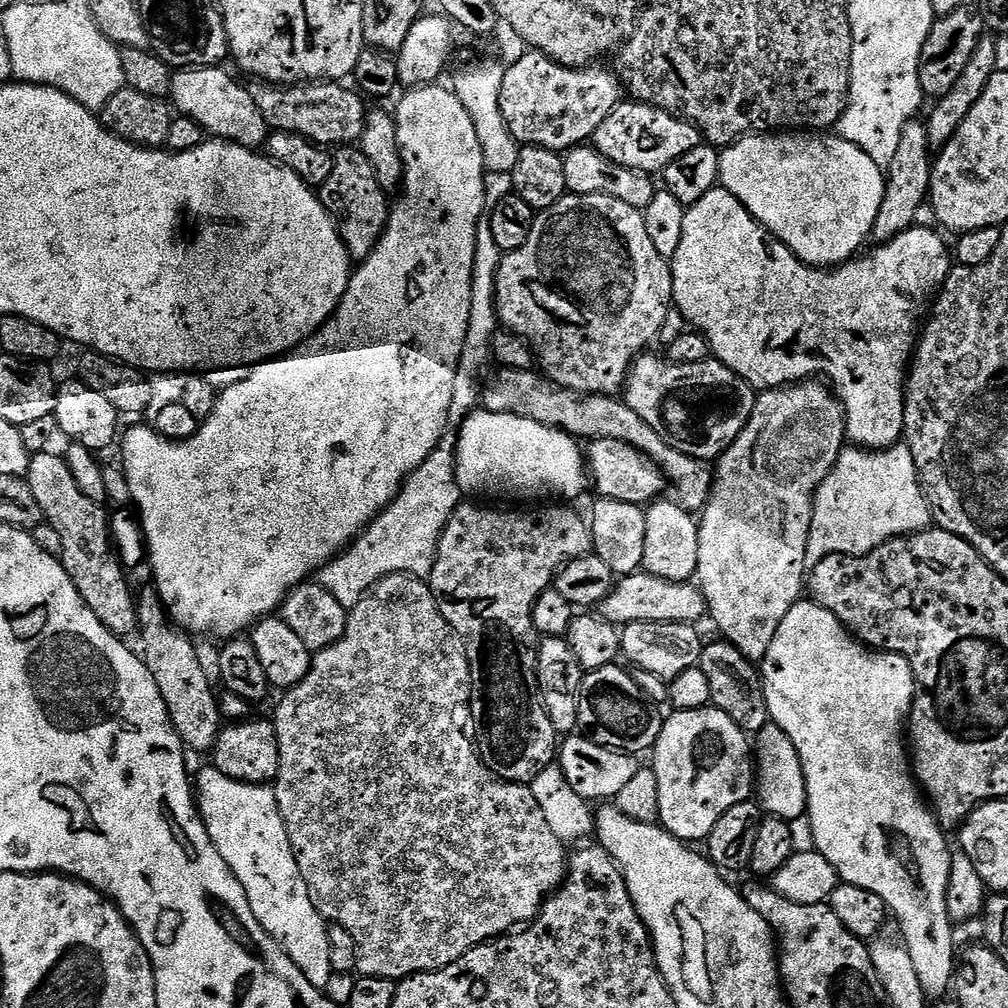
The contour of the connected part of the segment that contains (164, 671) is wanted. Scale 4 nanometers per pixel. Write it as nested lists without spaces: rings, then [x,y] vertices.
[[[148,584],[137,593],[137,629],[142,634],[142,659],[166,702],[171,724],[189,751],[211,753],[216,745],[223,719],[217,693],[210,686],[197,658],[196,644],[180,629],[164,607],[155,585]]]

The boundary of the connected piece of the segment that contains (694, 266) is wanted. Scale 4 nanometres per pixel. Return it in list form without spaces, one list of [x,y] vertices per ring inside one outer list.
[[[723,186],[714,187],[710,190],[710,194],[706,194],[701,200],[691,204],[684,213],[682,242],[678,242],[678,250],[670,258],[672,299],[675,311],[677,313],[680,311],[692,323],[689,325],[705,336],[715,359],[721,360],[727,368],[734,370],[734,374],[747,380],[757,390],[783,388],[789,384],[799,384],[816,377],[827,378],[831,387],[842,393],[844,415],[848,418],[847,439],[853,445],[863,446],[868,450],[893,448],[894,445],[901,443],[904,434],[906,381],[910,371],[910,361],[913,359],[914,349],[922,332],[922,321],[929,315],[940,289],[943,288],[946,278],[952,273],[954,267],[949,245],[948,248],[944,245],[944,240],[938,233],[920,227],[907,228],[902,234],[889,240],[887,244],[873,247],[874,250],[869,256],[861,255],[859,258],[853,258],[848,263],[833,267],[831,270],[813,268],[811,264],[801,262],[783,242],[776,239],[772,233],[767,232],[748,213],[746,206],[742,206],[742,202],[738,202],[738,198],[734,198],[734,194],[727,192]]]

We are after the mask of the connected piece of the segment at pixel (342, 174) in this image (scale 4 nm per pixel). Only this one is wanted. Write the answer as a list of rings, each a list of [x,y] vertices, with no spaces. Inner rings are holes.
[[[344,146],[333,155],[334,170],[330,178],[318,189],[325,210],[336,222],[342,242],[353,261],[363,262],[378,246],[385,228],[388,227],[390,196],[378,182],[370,158],[359,146]]]

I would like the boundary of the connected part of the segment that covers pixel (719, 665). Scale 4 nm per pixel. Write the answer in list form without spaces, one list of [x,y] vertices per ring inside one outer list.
[[[705,643],[700,649],[698,667],[702,674],[706,674],[710,685],[711,707],[722,710],[742,731],[757,734],[770,723],[764,681],[759,667],[753,661],[747,660],[733,644],[719,643]]]

